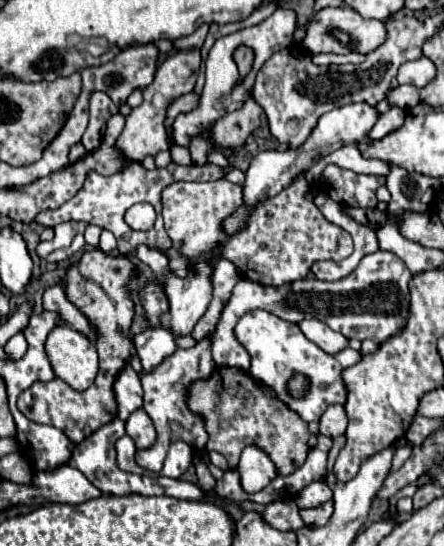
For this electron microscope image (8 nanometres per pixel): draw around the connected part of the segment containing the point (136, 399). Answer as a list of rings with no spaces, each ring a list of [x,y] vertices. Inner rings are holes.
[[[127,364],[115,384],[113,384],[113,392],[115,392],[115,400],[117,400],[117,416],[125,422],[135,410],[143,408],[143,390],[141,390],[141,380],[139,374]]]

